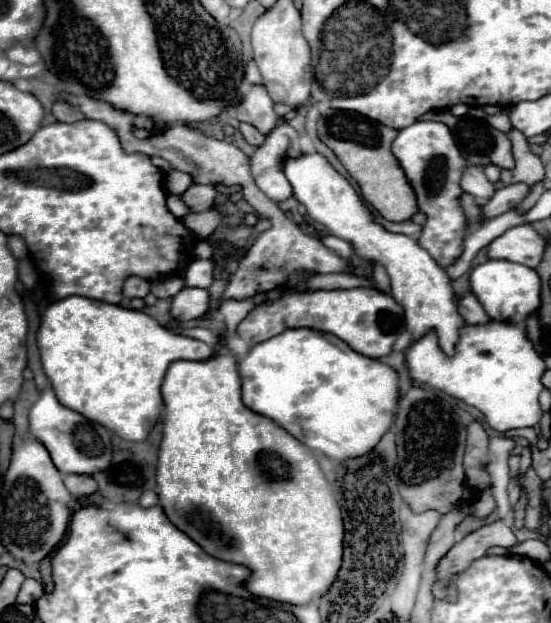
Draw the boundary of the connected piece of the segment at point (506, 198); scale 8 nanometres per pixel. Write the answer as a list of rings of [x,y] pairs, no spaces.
[[[513,183],[513,185],[505,185],[505,187],[497,189],[493,199],[483,203],[483,217],[491,219],[509,209],[515,209],[517,205],[521,205],[521,201],[527,197],[527,193],[529,193],[529,185],[525,185],[525,183]]]

